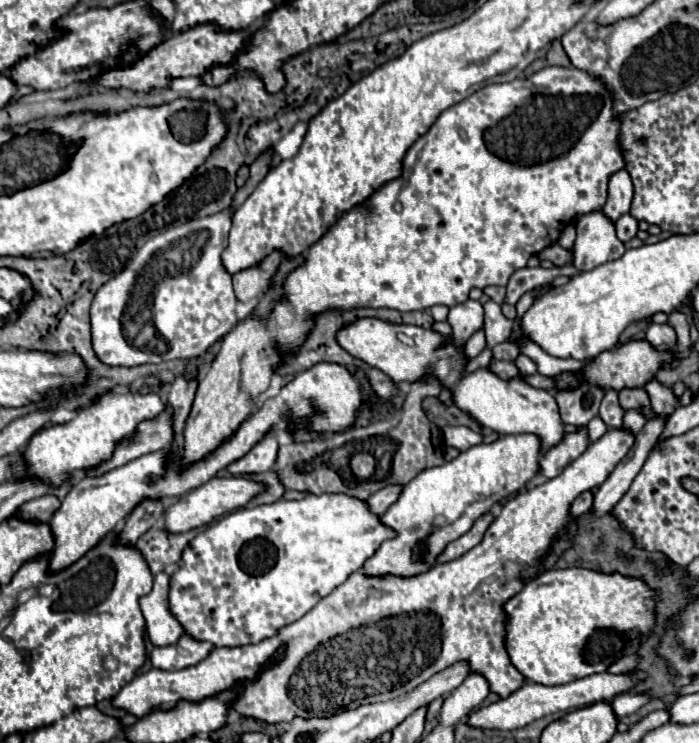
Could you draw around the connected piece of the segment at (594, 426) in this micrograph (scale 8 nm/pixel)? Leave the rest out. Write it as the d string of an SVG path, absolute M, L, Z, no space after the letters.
M594 416L594 418L588 422L588 436L590 436L592 442L598 440L606 430L608 430L608 426L602 422L600 416Z

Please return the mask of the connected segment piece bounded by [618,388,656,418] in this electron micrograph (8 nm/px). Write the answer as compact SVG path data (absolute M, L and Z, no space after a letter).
M624 388L624 392L620 392L618 398L620 398L620 406L624 410L638 410L646 418L656 418L654 412L652 412L650 398L648 398L646 390L628 390L628 388Z

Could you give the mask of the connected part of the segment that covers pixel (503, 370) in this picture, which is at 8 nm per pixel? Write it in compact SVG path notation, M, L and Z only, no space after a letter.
M495 360L495 367L491 361L489 368L503 380L511 380L518 375L518 369L511 361Z

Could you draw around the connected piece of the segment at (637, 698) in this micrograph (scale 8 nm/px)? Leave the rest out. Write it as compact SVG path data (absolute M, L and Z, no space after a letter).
M624 694L620 698L614 700L612 704L612 710L616 714L616 718L624 718L624 716L630 716L632 712L636 712L644 702L648 702L648 696L646 694Z

